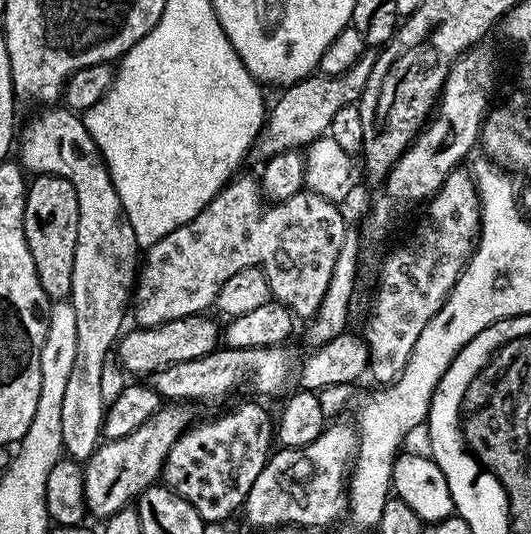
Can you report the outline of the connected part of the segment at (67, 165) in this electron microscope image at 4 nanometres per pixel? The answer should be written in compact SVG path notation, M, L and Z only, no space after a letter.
M57 108L42 109L45 110L42 114L37 114L30 120L25 135L22 138L20 135L19 160L24 169L34 175L54 174L66 178L75 188L75 196L79 200L79 236L75 244L71 295L77 328L77 359L75 368L71 370L71 380L67 382L67 393L63 396L63 444L64 453L68 457L84 464L103 442L107 409L102 397L103 362L111 357L123 333L121 325L125 322L125 314L127 318L131 310L133 292L139 277L139 247L135 240L135 228L131 228L131 220L127 220L127 212L119 200L119 192L115 188L113 177L109 175L109 166L95 144L91 132L87 132L84 121L74 111L68 108L53 109Z

